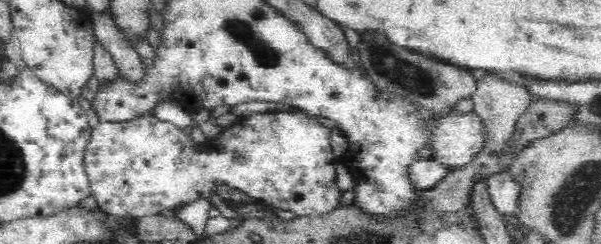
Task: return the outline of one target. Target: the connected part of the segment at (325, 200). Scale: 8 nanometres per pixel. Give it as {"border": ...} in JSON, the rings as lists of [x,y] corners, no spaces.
{"border":[[[292,109],[267,110],[266,113],[255,113],[252,116],[238,118],[235,123],[229,127],[225,127],[215,137],[201,140],[197,142],[192,133],[185,133],[182,128],[171,124],[170,122],[163,122],[155,115],[147,115],[132,121],[122,123],[112,123],[99,121],[95,128],[91,128],[91,134],[87,138],[87,144],[83,148],[83,171],[89,180],[91,196],[97,201],[99,209],[106,211],[108,214],[113,214],[115,217],[149,217],[152,215],[159,215],[163,211],[177,210],[179,206],[187,206],[191,202],[197,200],[210,200],[217,198],[217,190],[219,188],[233,188],[239,190],[243,194],[249,195],[257,202],[265,204],[268,207],[276,207],[284,211],[292,211],[297,216],[304,215],[321,215],[324,213],[332,212],[334,209],[339,208],[339,200],[341,191],[336,184],[335,176],[335,156],[331,149],[331,129],[325,124],[321,124],[319,120],[315,120],[312,114],[299,110],[294,112]]]}

